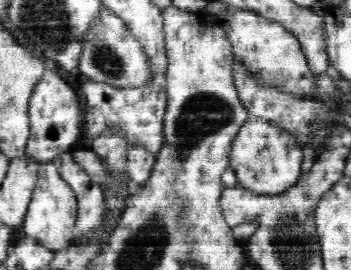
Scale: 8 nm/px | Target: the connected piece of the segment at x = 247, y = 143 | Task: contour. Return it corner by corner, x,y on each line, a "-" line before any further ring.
250,115
249,120
238,131
231,146
229,166
234,170
239,185
257,194
275,195
288,190
299,180
304,162
304,143
296,139
294,133
284,131
268,120

